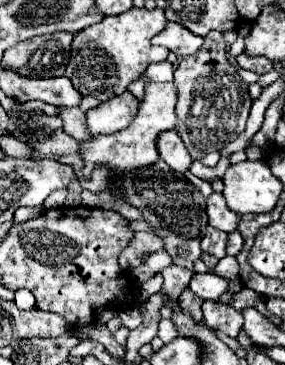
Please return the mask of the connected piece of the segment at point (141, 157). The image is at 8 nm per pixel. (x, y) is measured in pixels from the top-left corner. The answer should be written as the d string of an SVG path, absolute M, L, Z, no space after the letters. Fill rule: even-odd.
M149 82L145 86L145 98L139 106L139 114L125 130L107 136L93 136L95 140L81 144L81 154L85 160L85 176L89 176L93 166L97 164L107 164L117 172L129 172L133 168L141 168L157 162L159 154L155 150L155 140L163 130L175 128L175 104L177 104L177 92L173 82L165 82L165 84Z

